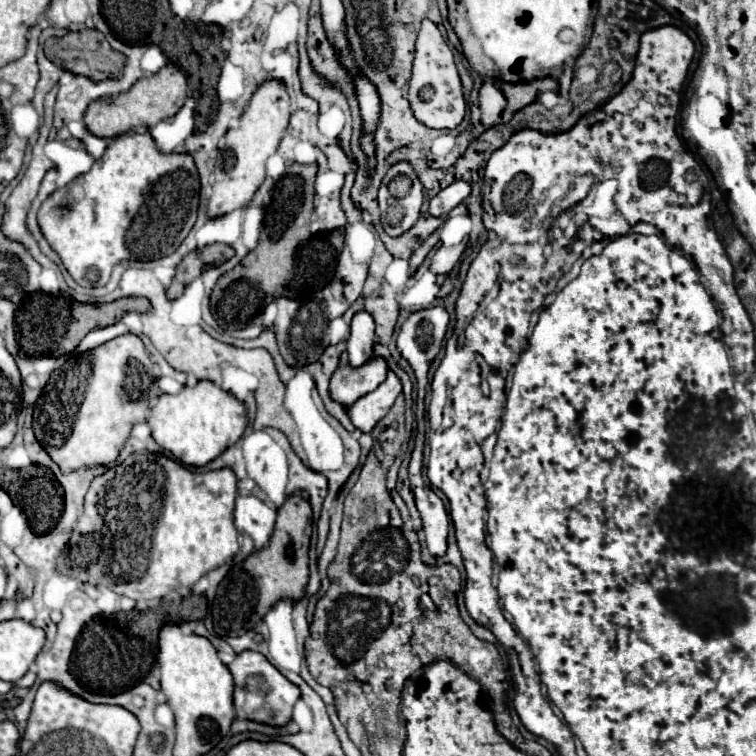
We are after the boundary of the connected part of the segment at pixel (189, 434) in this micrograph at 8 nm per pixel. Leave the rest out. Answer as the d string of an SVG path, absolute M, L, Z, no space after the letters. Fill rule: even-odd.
M200 381L196 387L184 387L178 395L160 395L150 409L148 425L154 441L164 451L172 453L184 465L202 467L242 437L246 429L246 407L212 381Z

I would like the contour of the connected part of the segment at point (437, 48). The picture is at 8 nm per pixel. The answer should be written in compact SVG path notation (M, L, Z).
M424 19L418 31L408 101L410 101L410 109L414 117L430 129L454 129L462 123L464 113L466 113L462 85L460 85L460 77L454 65L452 51L446 39L442 37L440 29L430 19Z

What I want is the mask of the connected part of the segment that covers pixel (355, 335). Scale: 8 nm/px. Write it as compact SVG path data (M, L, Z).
M366 311L356 313L352 319L350 339L346 341L350 365L360 367L366 361L370 361L374 357L372 345L374 345L374 319Z

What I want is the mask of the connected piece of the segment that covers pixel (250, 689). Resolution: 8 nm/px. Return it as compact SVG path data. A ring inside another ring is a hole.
M244 651L234 659L234 663L230 663L228 669L236 685L234 707L238 719L258 721L272 727L284 727L290 723L294 703L300 699L300 689L294 683L290 683L262 653Z

